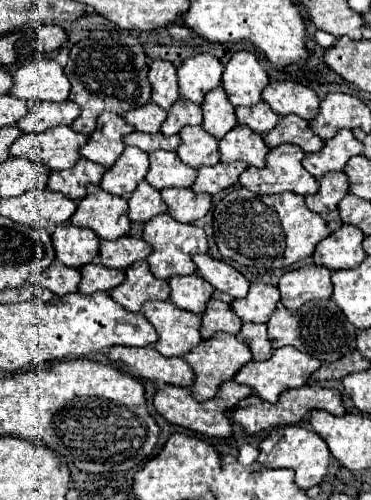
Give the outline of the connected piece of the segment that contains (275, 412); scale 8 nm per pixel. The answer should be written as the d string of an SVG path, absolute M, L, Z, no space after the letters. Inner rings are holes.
M301 386L301 388L291 388L291 390L285 390L279 400L275 404L271 402L263 402L261 398L257 396L247 396L243 398L233 410L231 410L231 420L235 424L239 424L247 434L257 434L261 430L267 430L267 428L275 428L275 426L287 426L287 424L297 424L305 414L307 410L327 410L331 414L345 414L345 408L343 408L343 402L341 402L341 394L335 392L335 390L329 390L329 388L321 388L321 386Z

